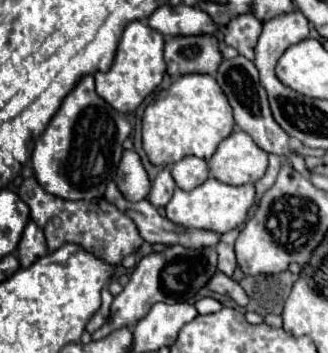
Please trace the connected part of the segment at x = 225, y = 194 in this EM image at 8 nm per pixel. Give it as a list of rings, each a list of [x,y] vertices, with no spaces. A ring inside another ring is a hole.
[[[210,177],[206,183],[198,185],[192,191],[176,189],[174,197],[166,205],[166,217],[172,223],[178,223],[182,227],[194,227],[194,229],[206,229],[214,233],[226,233],[238,225],[244,223],[250,205],[254,203],[254,185],[240,185],[232,187],[226,183],[220,183],[218,179]]]

